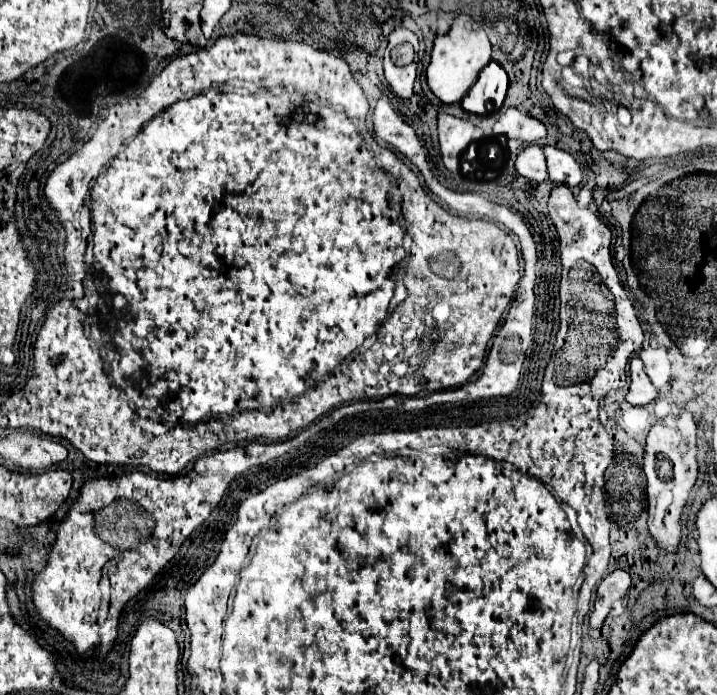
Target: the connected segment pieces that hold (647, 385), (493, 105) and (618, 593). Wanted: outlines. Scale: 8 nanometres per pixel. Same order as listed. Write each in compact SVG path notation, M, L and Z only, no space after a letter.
M639 357L631 359L631 385L625 399L631 405L647 405L657 399L657 389L653 387L647 373L643 371L643 361Z
M491 61L481 71L477 83L471 87L467 97L461 101L463 111L483 115L483 117L499 111L507 95L507 85L509 85L509 79L505 69L499 63Z
M617 569L617 571L609 573L601 581L601 585L597 589L597 597L595 597L595 609L593 609L591 619L589 619L593 629L601 629L601 625L603 625L605 617L609 615L613 603L625 597L629 585L631 585L631 575L623 569Z

